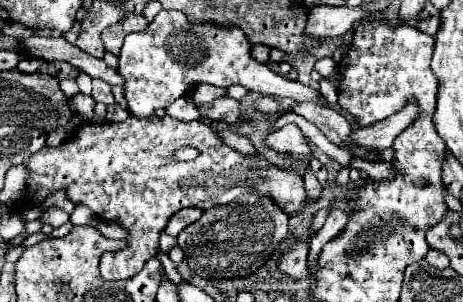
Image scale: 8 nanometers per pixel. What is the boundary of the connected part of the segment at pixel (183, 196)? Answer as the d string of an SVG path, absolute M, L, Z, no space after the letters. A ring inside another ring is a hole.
M152 115L146 121L128 117L122 123L84 123L76 139L64 141L56 149L44 147L24 165L30 169L28 203L62 189L72 203L86 205L96 217L118 221L130 231L124 251L106 251L100 257L100 275L108 281L130 279L140 273L144 263L156 255L160 231L184 207L222 207L242 193L254 193L270 197L290 217L304 209L300 171L280 169L262 155L238 153L200 119L182 123L170 115ZM182 147L196 147L200 155L194 161L178 161L174 155Z

